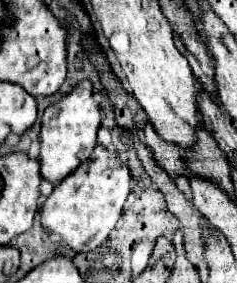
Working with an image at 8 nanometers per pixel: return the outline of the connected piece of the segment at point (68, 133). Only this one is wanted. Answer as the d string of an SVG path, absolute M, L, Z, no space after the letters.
M81 81L75 89L59 99L57 103L49 105L41 119L41 177L57 185L69 173L73 173L81 163L85 163L95 145L97 145L97 129L101 125L101 109L93 99L93 83Z

